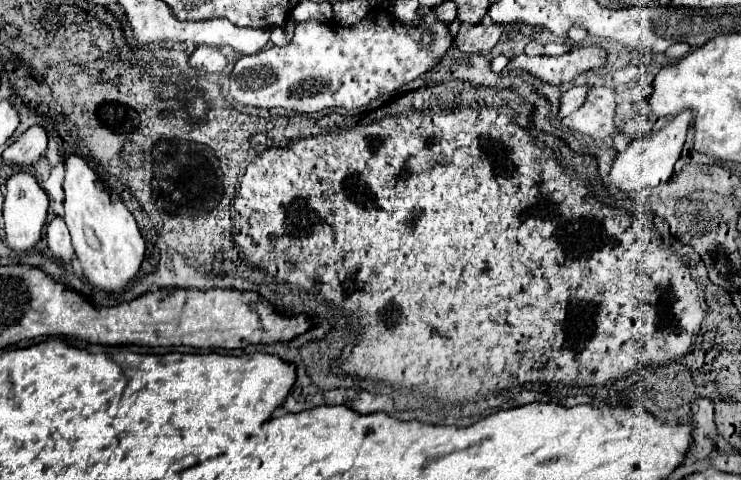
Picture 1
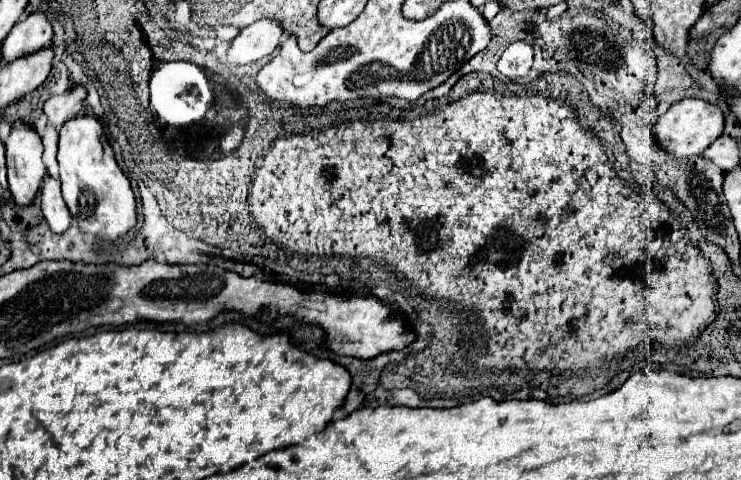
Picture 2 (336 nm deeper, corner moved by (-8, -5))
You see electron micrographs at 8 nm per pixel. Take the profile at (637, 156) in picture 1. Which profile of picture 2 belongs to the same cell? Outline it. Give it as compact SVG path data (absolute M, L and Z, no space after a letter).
M686 98L672 104L670 110L664 116L660 116L656 124L656 138L666 154L680 160L680 158L702 154L722 134L722 128L724 128L724 116L718 106L696 98Z

